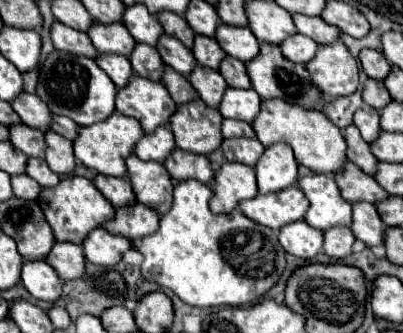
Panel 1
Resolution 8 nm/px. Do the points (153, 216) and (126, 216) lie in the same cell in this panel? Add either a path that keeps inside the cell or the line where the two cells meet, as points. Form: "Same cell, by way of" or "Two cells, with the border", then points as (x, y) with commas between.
Same cell, by way of (146, 225)

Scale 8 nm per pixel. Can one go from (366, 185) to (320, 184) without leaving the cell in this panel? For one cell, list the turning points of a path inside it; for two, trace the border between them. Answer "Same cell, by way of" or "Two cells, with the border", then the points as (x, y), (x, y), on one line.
Two cells, with the border (334, 176), (335, 181), (337, 182), (339, 189), (341, 190), (341, 195), (343, 195), (343, 197), (347, 201), (349, 201), (349, 203), (353, 204)

